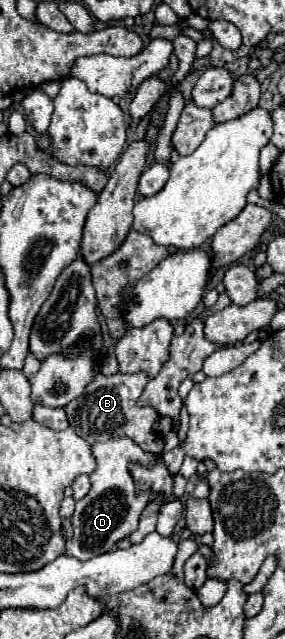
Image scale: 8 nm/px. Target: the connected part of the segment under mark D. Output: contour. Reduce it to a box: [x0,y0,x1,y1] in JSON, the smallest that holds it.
[66,437,158,561]

